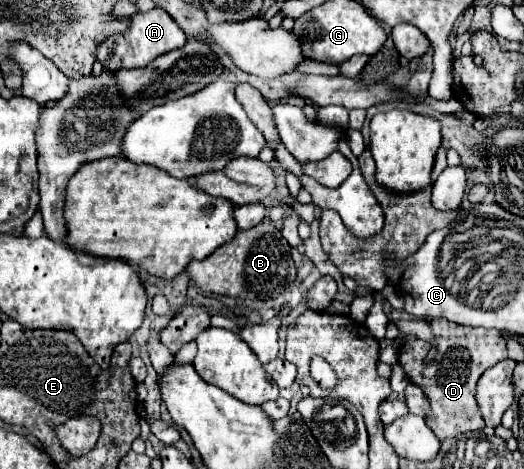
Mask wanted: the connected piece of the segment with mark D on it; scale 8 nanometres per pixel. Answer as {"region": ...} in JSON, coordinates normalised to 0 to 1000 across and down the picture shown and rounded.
{"region":[[[830,678],[819,687],[830,725],[834,725],[834,759],[826,776],[807,776],[807,763],[823,746],[823,733],[811,725],[784,725],[765,738],[761,751],[761,776],[769,780],[773,797],[788,819],[796,819],[807,840],[819,853],[823,878],[811,891],[819,913],[830,921],[838,938],[849,938],[857,930],[872,930],[876,921],[903,921],[922,917],[926,900],[914,883],[910,857],[906,857],[906,823],[918,797],[945,780],[948,772],[968,763],[964,721],[948,704],[926,704],[926,699],[899,699],[899,695],[876,695],[842,678]]]}

